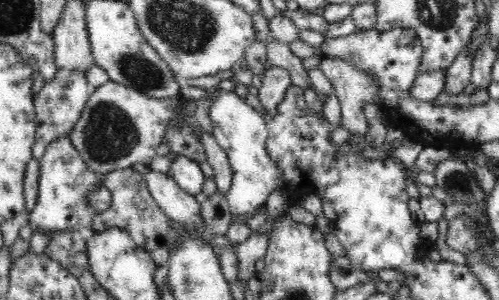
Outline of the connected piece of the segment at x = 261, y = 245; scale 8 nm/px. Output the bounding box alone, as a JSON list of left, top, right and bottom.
[234,226,268,281]

